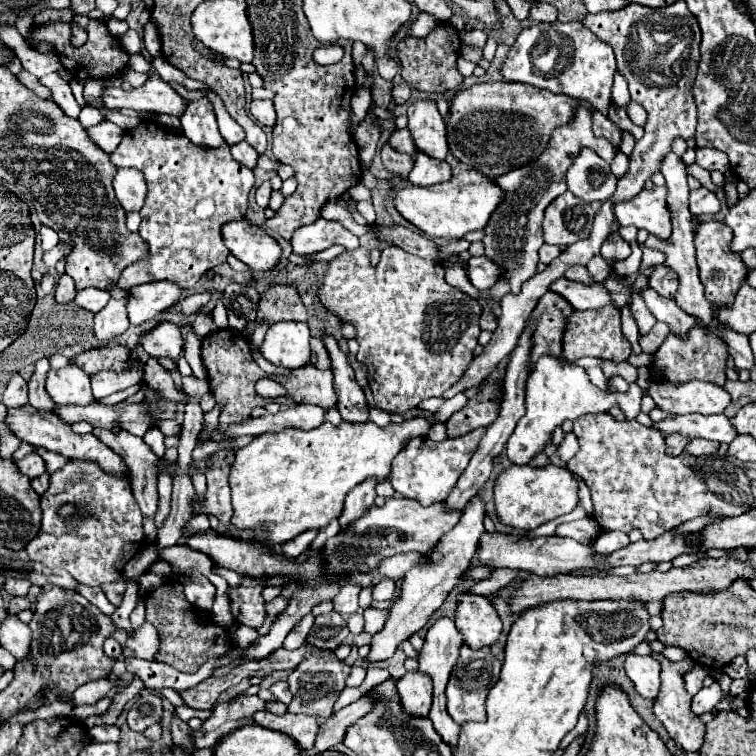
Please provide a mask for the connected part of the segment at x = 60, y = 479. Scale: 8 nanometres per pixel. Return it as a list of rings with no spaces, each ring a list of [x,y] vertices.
[[[80,459],[68,461],[62,469],[50,475],[50,489],[40,497],[42,501],[42,529],[36,539],[26,545],[30,561],[38,561],[50,569],[66,569],[78,583],[104,585],[122,579],[122,567],[138,553],[144,543],[142,513],[132,495],[130,483],[106,475],[96,463]]]

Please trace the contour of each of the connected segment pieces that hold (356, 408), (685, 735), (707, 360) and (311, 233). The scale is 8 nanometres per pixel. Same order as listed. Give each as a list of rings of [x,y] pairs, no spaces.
[[[332,335],[322,337],[330,361],[332,361],[332,373],[334,373],[334,391],[338,395],[338,411],[344,421],[350,423],[362,423],[368,421],[368,407],[362,387],[354,379],[354,371],[348,363],[346,353],[338,347],[338,341]]]
[[[652,651],[652,657],[660,663],[662,667],[662,687],[660,687],[660,693],[658,693],[658,699],[654,701],[654,715],[660,719],[660,723],[666,727],[666,731],[670,733],[670,737],[676,741],[676,745],[680,745],[684,751],[700,751],[702,747],[702,741],[704,741],[704,735],[706,735],[706,725],[700,721],[698,715],[694,715],[690,711],[690,695],[684,691],[684,681],[682,681],[682,675],[686,671],[692,669],[694,661],[688,657],[680,663],[674,663],[674,661],[668,661],[662,653],[656,653]]]
[[[694,327],[688,337],[678,337],[678,335],[668,335],[666,341],[660,345],[660,349],[654,353],[654,363],[652,371],[658,377],[658,381],[680,385],[692,379],[700,381],[712,381],[712,383],[726,383],[726,361],[728,361],[728,347],[720,337],[708,335],[704,329]]]
[[[318,219],[316,223],[298,227],[294,231],[294,237],[290,239],[292,251],[306,255],[306,253],[318,253],[328,249],[330,245],[344,245],[346,249],[358,249],[358,237],[352,235],[348,229],[344,229],[336,221]]]

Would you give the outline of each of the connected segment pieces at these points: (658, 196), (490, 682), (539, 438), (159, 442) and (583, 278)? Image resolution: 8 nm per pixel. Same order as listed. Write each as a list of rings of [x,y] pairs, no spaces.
[[[654,187],[652,191],[640,191],[634,201],[618,203],[616,219],[620,225],[634,225],[646,229],[660,239],[668,239],[672,233],[672,213],[666,203],[666,187]]]
[[[462,647],[458,663],[454,665],[454,671],[450,673],[450,681],[446,685],[446,697],[448,697],[448,713],[450,717],[462,725],[466,721],[482,721],[486,719],[484,701],[488,697],[488,691],[498,683],[500,679],[500,667],[502,663],[492,655],[490,649],[474,651],[470,647]]]
[[[542,355],[536,361],[534,371],[530,373],[530,379],[526,385],[526,415],[518,421],[514,433],[506,443],[508,459],[516,465],[526,465],[550,441],[554,427],[562,425],[566,419],[576,419],[586,413],[604,413],[612,407],[620,407],[626,413],[626,417],[634,421],[640,413],[642,395],[644,395],[644,389],[638,383],[632,383],[628,393],[602,391],[590,383],[586,369],[574,363],[568,363],[564,357]]]
[[[156,427],[156,429],[148,429],[142,439],[144,439],[146,445],[150,445],[152,451],[156,451],[160,457],[164,455],[164,435],[162,435],[162,431],[160,431],[158,427]]]
[[[572,267],[570,271],[566,271],[566,279],[570,281],[580,281],[580,283],[592,283],[594,279],[586,275],[586,267]]]

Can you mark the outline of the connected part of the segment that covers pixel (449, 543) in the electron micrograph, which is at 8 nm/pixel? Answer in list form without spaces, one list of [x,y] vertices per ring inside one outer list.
[[[474,497],[470,499],[470,503],[464,507],[464,515],[462,519],[458,521],[458,525],[446,533],[440,543],[438,543],[438,549],[432,551],[430,559],[432,559],[432,565],[430,567],[414,567],[414,571],[410,571],[410,575],[406,575],[404,583],[402,583],[402,595],[398,599],[398,603],[390,609],[390,617],[384,625],[384,629],[380,633],[374,635],[372,639],[372,645],[370,645],[370,661],[386,661],[388,657],[394,655],[396,647],[408,639],[412,633],[420,631],[428,617],[440,609],[440,605],[444,603],[446,595],[452,591],[452,587],[458,583],[462,571],[466,567],[470,567],[472,563],[472,557],[476,553],[476,547],[478,547],[478,539],[480,535],[484,533],[484,525],[482,525],[482,519],[484,519],[484,503],[482,499]]]

